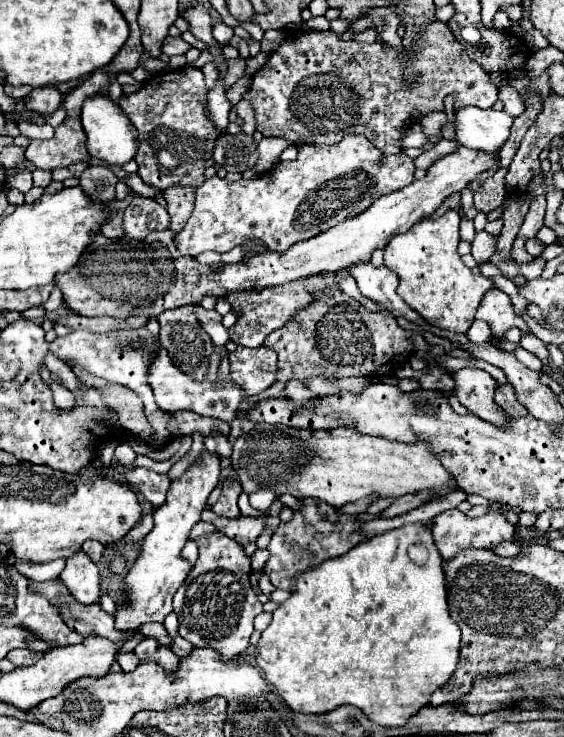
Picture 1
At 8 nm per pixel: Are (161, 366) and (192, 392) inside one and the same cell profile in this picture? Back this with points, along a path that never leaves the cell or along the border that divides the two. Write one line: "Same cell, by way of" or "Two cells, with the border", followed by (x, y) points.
Same cell, by way of (178, 378)

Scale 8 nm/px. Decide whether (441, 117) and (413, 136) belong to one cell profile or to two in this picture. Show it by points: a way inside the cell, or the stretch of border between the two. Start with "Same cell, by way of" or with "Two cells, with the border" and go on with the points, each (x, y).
Two cells, with the border (419, 122), (422, 125), (424, 134), (427, 134), (428, 137)

